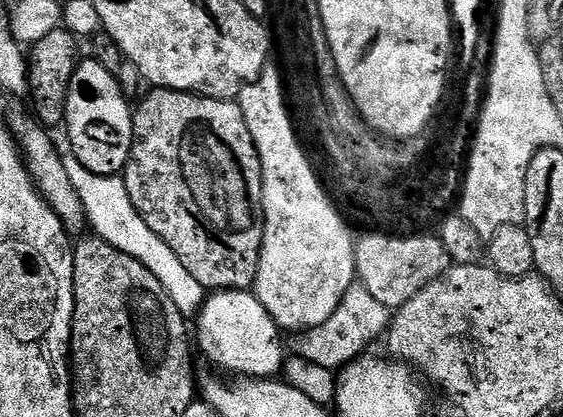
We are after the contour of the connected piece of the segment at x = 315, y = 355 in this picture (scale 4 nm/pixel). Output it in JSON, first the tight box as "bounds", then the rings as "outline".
{"bounds":[293,285,392,371],"outline":[[[359,285],[347,292],[337,313],[325,325],[312,327],[306,333],[296,334],[293,351],[296,356],[308,359],[313,365],[324,366],[327,370],[335,371],[348,363],[354,363],[366,352],[363,350],[370,343],[377,342],[383,334],[384,338],[392,323],[392,308],[386,307],[377,297],[373,297],[373,293],[367,291],[366,287]]]}

